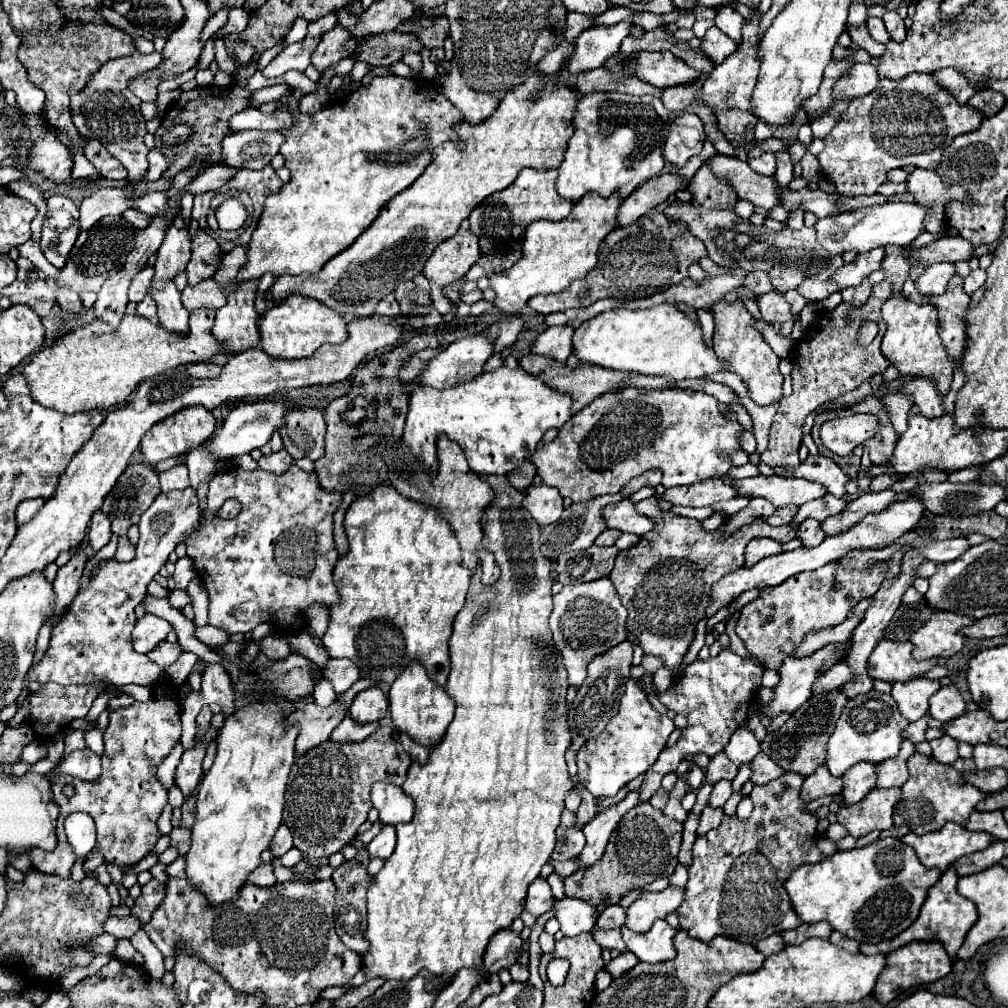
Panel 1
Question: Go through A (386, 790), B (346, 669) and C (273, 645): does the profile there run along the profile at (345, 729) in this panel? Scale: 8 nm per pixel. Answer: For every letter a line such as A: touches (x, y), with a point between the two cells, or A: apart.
A: apart
B: apart
C: apart

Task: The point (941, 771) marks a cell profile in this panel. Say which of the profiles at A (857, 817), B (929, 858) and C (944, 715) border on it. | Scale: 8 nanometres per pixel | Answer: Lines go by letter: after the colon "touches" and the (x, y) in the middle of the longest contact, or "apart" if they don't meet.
A: touches (895, 805)
B: touches (939, 829)
C: apart

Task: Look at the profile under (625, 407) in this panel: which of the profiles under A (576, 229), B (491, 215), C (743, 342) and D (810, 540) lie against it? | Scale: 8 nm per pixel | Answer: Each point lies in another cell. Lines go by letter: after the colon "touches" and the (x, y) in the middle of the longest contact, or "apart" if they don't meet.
A: apart
B: apart
C: apart
D: apart

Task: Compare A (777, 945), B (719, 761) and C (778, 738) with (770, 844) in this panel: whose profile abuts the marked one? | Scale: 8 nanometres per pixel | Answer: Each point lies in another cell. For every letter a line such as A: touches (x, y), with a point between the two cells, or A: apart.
A: touches (768, 936)
B: apart
C: touches (797, 772)

